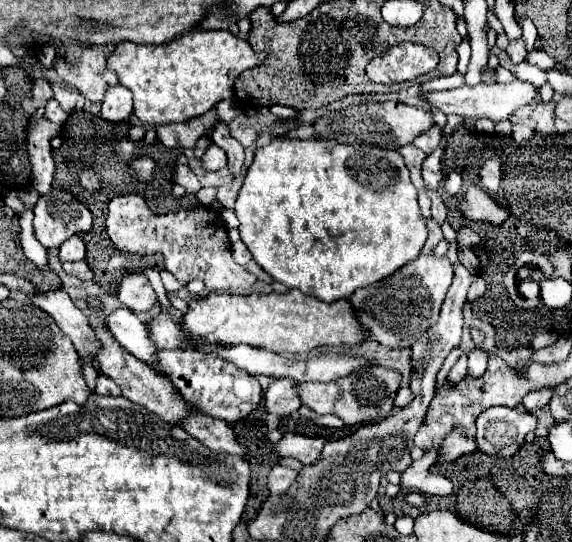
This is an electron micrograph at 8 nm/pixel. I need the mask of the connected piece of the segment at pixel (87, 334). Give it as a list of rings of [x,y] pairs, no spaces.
[[[64,289],[36,291],[30,295],[30,301],[32,305],[40,307],[50,317],[54,317],[58,327],[72,339],[78,355],[92,357],[92,363],[96,365],[100,343],[96,341],[96,335],[88,325],[88,319],[84,317],[84,313],[72,303],[72,299]]]

